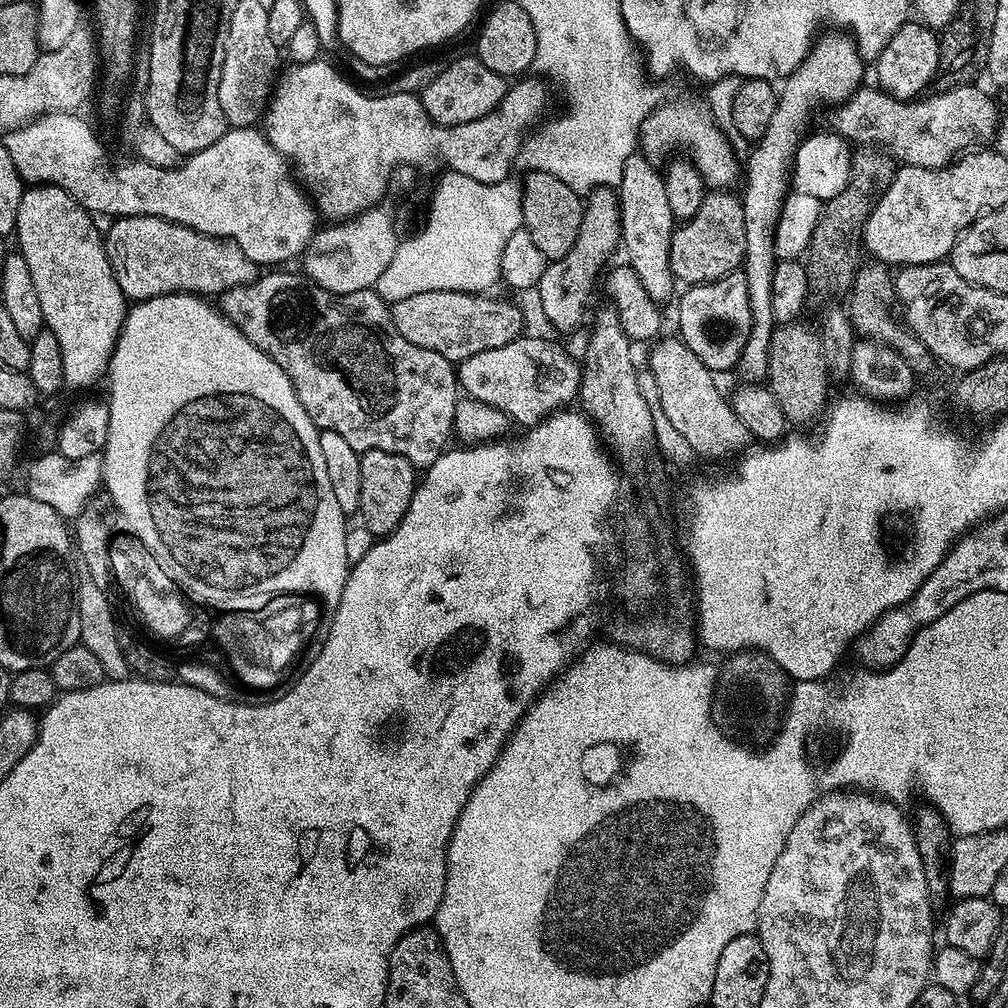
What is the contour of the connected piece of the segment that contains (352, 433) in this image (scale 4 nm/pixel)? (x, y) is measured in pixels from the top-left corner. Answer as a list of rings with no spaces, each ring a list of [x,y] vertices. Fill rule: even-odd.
[[[268,270],[265,271],[268,272],[265,276],[264,273],[257,275],[256,280],[246,286],[234,286],[230,290],[226,290],[218,300],[220,311],[228,317],[230,322],[234,322],[238,326],[238,330],[242,330],[242,334],[246,334],[246,338],[250,342],[254,342],[254,346],[258,350],[262,350],[267,356],[274,358],[274,362],[278,362],[278,366],[282,366],[282,370],[286,370],[286,374],[298,394],[298,402],[302,402],[306,414],[310,414],[310,418],[316,423],[317,428],[346,438],[346,442],[350,442],[350,446],[354,446],[354,450],[358,453],[366,450],[386,450],[390,454],[398,454],[402,458],[406,458],[417,470],[429,468],[440,457],[440,453],[449,447],[448,439],[453,439],[454,436],[458,381],[453,361],[442,358],[442,354],[434,354],[434,350],[426,350],[422,346],[414,346],[414,342],[406,342],[406,338],[402,338],[402,334],[398,334],[398,326],[394,326],[392,310],[388,301],[381,298],[375,290],[367,288],[366,290],[354,290],[354,294],[334,294],[322,290],[303,275],[291,276],[290,273],[284,271],[288,270]]]

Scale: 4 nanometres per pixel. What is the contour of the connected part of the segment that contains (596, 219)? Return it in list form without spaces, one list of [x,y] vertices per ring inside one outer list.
[[[595,188],[587,193],[582,226],[570,254],[566,258],[549,263],[538,285],[540,292],[540,312],[560,332],[576,328],[584,320],[584,307],[588,295],[596,282],[596,275],[605,271],[604,263],[621,247],[620,202],[617,193],[611,188]]]

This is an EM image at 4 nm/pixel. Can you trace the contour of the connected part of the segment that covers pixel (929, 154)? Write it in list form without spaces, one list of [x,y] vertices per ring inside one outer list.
[[[963,84],[914,100],[899,100],[879,86],[868,87],[857,88],[850,99],[835,109],[835,135],[844,137],[849,145],[881,149],[904,166],[944,168],[961,154],[995,141],[998,107],[977,86]]]

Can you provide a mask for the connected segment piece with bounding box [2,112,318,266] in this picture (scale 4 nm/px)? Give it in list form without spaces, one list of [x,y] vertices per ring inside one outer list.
[[[51,112],[49,116],[39,116],[13,132],[3,133],[2,143],[6,150],[10,150],[10,158],[14,158],[14,166],[24,181],[29,185],[58,186],[73,196],[89,214],[97,217],[153,216],[218,240],[227,240],[237,244],[242,254],[258,266],[284,266],[295,256],[296,259],[303,257],[312,236],[318,231],[318,212],[313,201],[298,183],[289,161],[274,150],[259,127],[229,127],[214,146],[191,153],[174,168],[159,168],[139,158],[112,161],[95,130],[82,117],[74,112]]]

